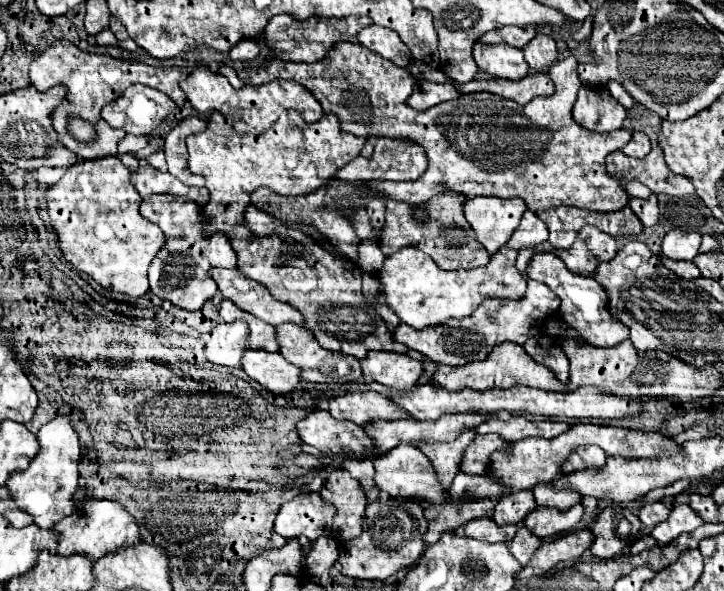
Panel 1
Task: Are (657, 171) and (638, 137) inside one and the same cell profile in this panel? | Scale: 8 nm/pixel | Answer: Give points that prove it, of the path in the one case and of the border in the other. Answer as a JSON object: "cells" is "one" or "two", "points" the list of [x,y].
{"cells":"two","points":[[621,149],[621,152],[623,152],[623,154],[626,154],[631,158],[641,159],[645,158],[645,156],[649,154],[652,145]]}

